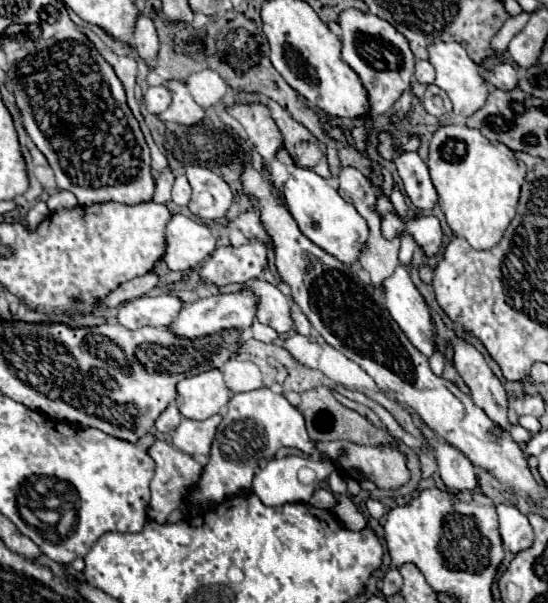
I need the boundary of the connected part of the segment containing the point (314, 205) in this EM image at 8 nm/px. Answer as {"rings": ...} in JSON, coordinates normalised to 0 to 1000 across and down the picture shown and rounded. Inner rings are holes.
{"rings":[[[520,242],[505,249],[505,265],[524,275],[527,282],[527,299],[520,302],[516,325],[520,325],[520,342],[535,355],[546,381],[582,411],[589,411],[597,421],[611,425],[626,438],[644,438],[655,428],[659,411],[666,408],[670,398],[670,375],[666,365],[651,355],[637,335],[630,335],[615,315],[586,292],[578,292],[564,279],[549,279],[535,269],[531,255],[524,252]]]}

